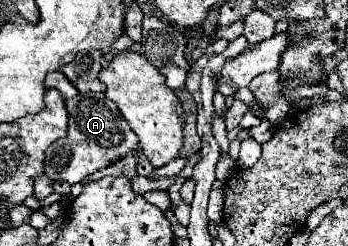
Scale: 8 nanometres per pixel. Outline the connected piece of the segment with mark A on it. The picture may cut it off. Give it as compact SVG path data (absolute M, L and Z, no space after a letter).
M104 93L76 95L66 101L68 109L68 135L54 141L46 151L44 173L54 181L80 183L86 175L114 163L116 159L126 157L132 149L138 147L138 139L128 127L126 119L120 115L116 103L112 103Z

